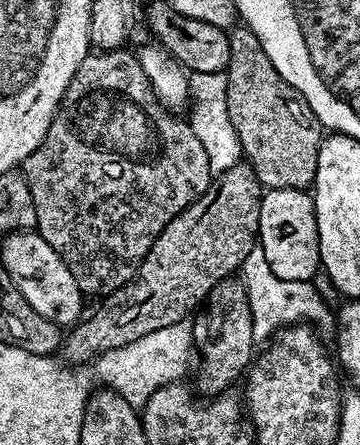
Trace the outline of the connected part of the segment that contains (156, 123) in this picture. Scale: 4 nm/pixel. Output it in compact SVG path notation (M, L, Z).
M124 47L111 49L109 51L90 51L89 55L83 58L79 70L75 70L75 78L67 86L60 104L57 106L57 113L53 115L51 126L43 138L43 142L25 159L23 165L23 175L27 186L31 190L31 202L35 202L35 214L37 215L36 231L41 237L63 258L67 270L75 278L75 282L80 286L82 293L89 292L96 298L110 296L115 290L119 290L124 284L132 280L137 275L137 268L143 262L143 258L151 250L155 238L175 218L184 208L191 206L196 199L207 190L211 181L211 173L208 166L207 153L203 150L203 145L195 136L195 131L189 125L188 119L179 117L170 109L166 108L157 95L149 87L147 74L143 74L143 66L136 55L127 52Z

